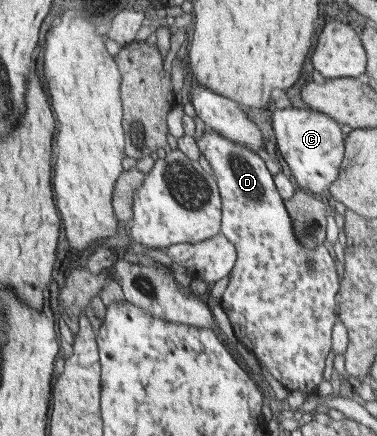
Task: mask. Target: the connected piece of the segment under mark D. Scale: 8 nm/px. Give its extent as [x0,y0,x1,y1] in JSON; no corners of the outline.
[196,129,339,392]

